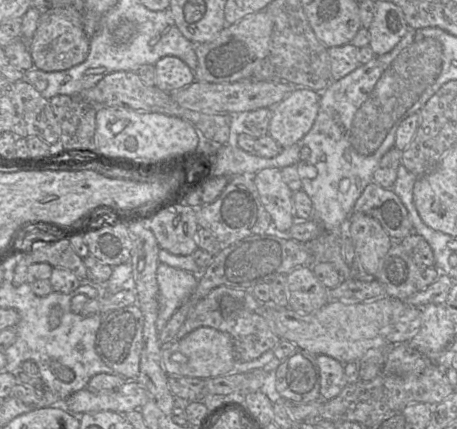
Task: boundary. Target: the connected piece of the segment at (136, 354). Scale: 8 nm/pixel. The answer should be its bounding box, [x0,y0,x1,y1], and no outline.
[95,304,144,380]

